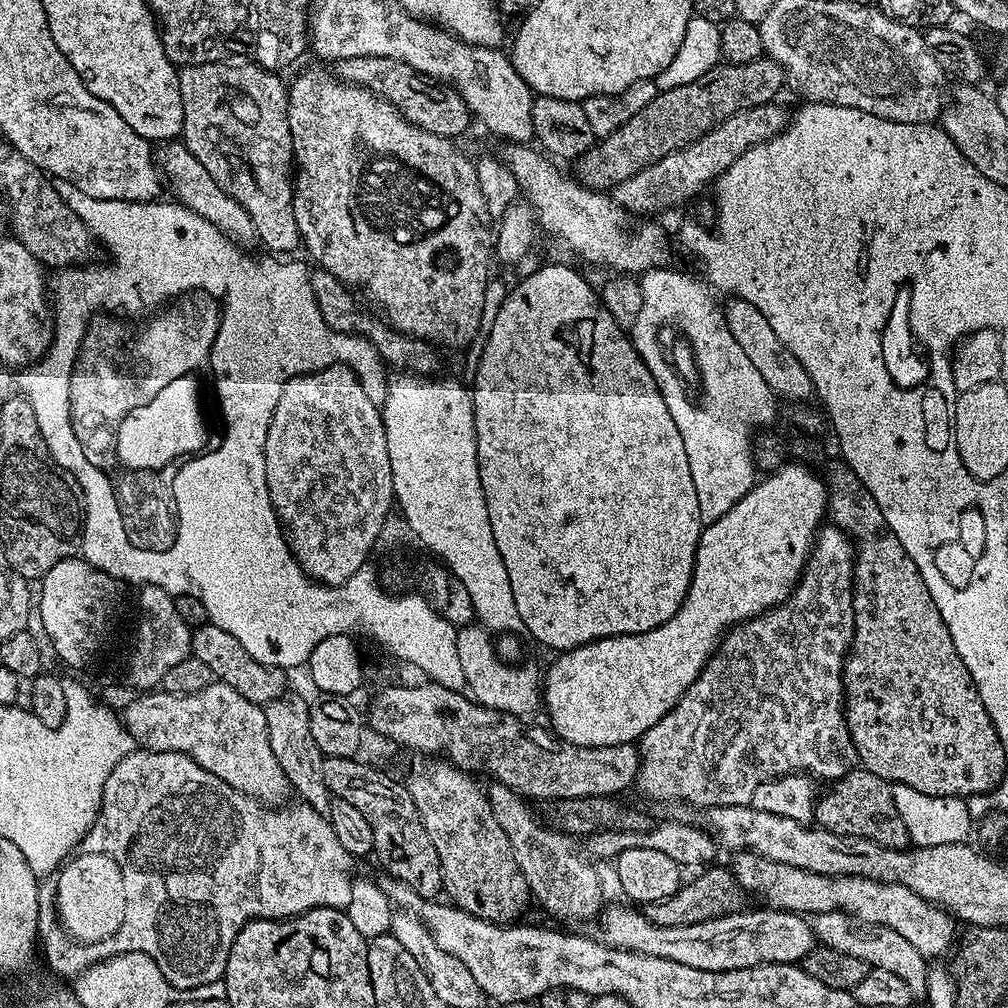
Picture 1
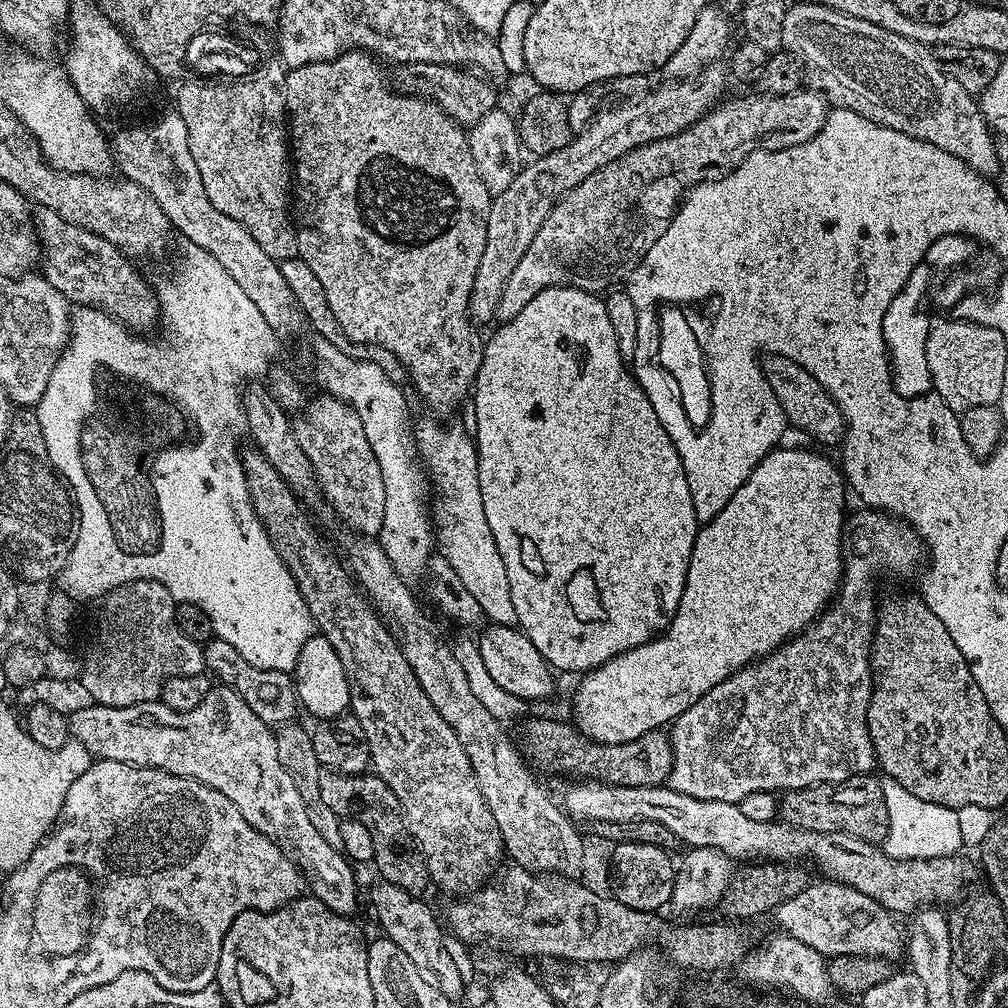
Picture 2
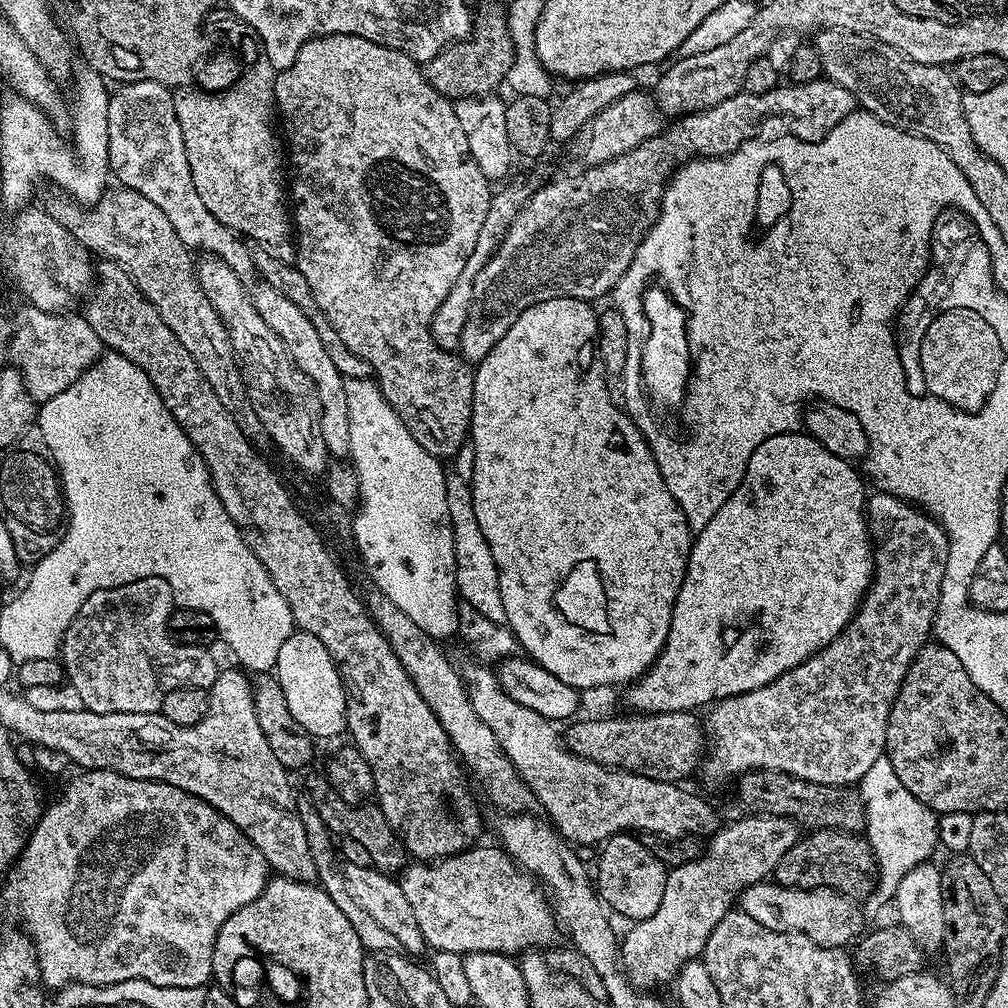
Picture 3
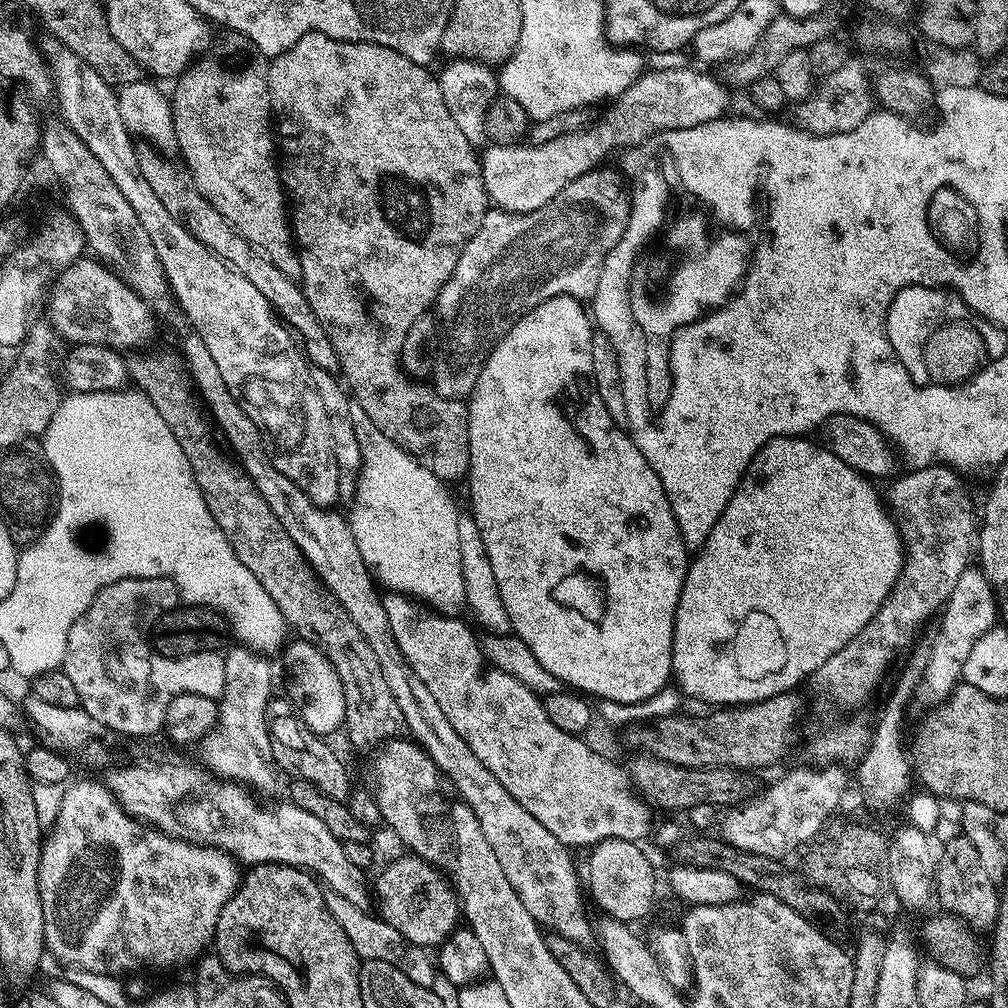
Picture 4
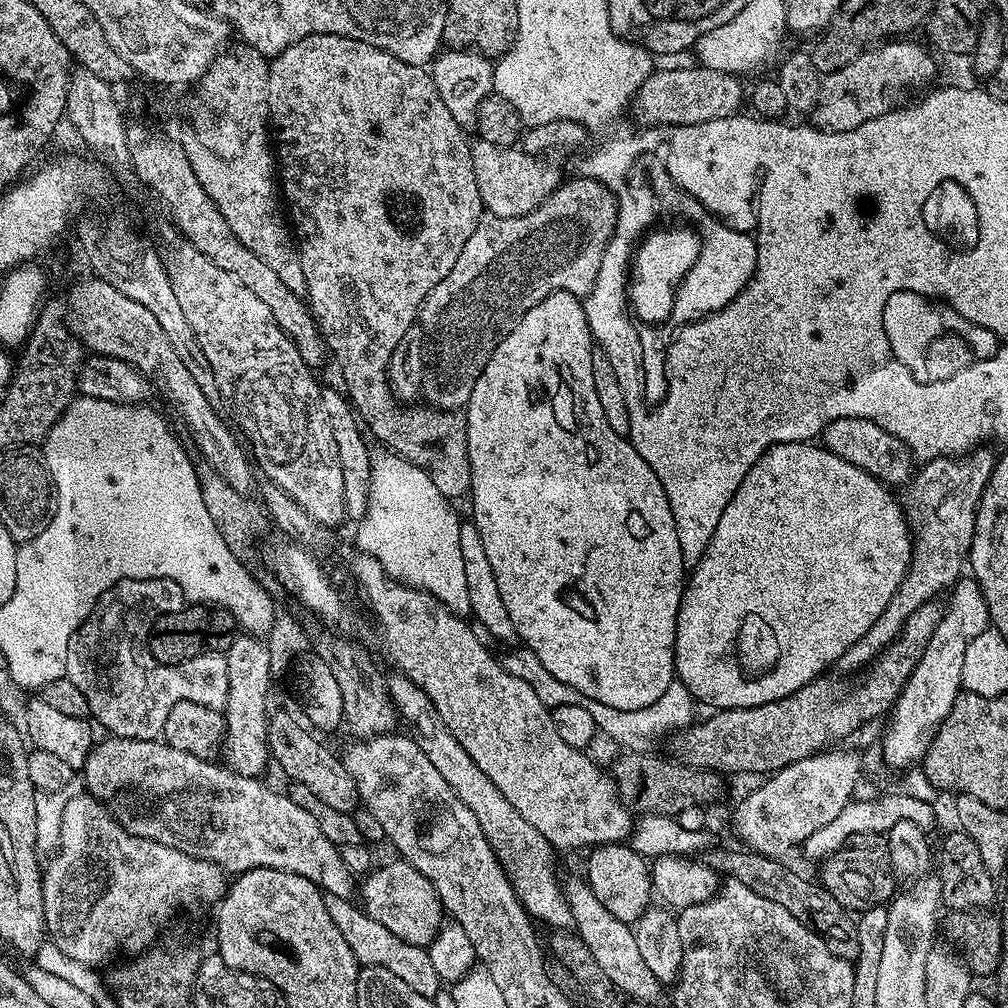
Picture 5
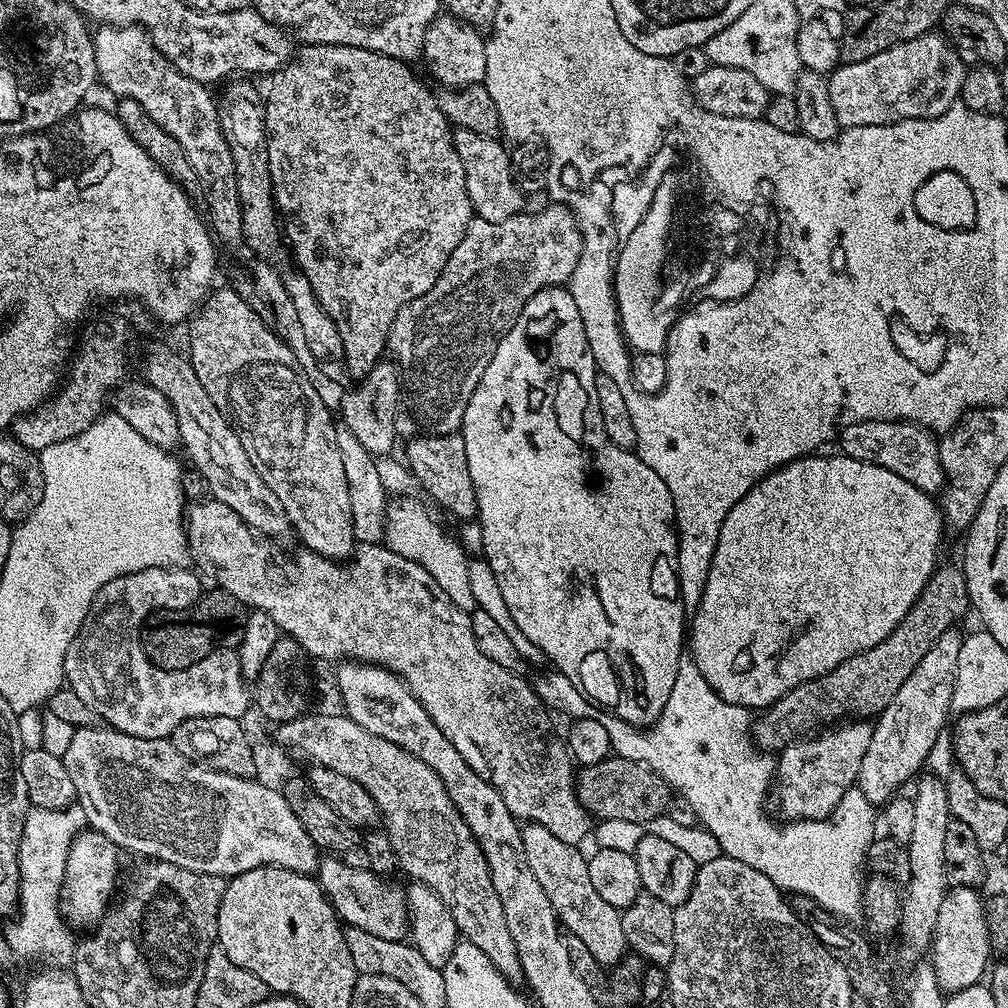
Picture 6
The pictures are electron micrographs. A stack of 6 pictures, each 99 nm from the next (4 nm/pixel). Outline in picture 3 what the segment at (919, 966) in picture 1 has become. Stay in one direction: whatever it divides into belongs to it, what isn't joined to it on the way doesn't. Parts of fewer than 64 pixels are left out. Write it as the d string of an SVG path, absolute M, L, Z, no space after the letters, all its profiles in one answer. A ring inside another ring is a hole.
M775 882L751 884L738 896L739 911L754 922L779 932L801 932L827 948L851 945L865 931L864 912L856 904L853 897L832 888L787 888Z

